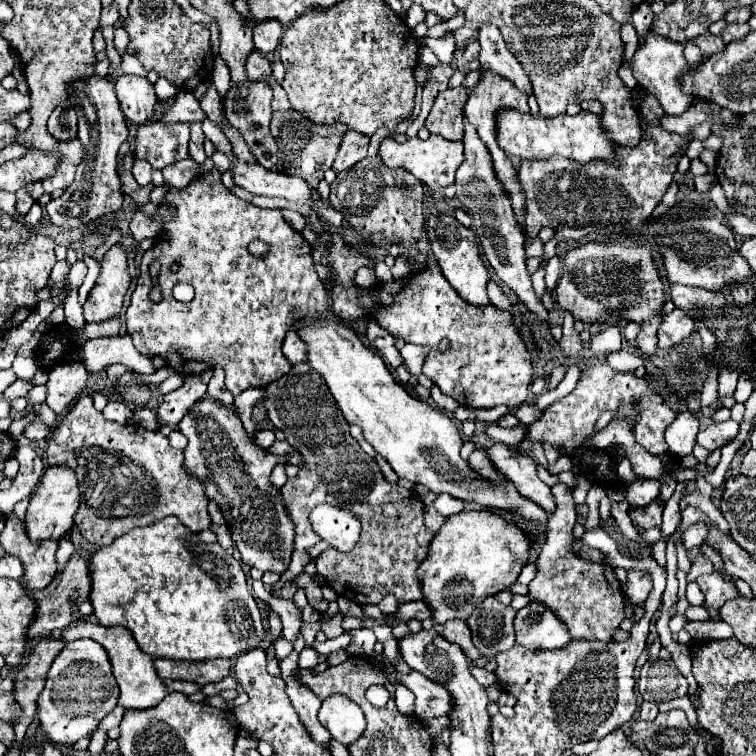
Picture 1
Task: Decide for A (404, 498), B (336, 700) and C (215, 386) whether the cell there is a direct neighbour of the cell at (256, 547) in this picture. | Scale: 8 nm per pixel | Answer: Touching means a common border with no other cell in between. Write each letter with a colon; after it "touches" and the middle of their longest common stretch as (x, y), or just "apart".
A: touches (287, 512)
B: apart
C: touches (218, 401)

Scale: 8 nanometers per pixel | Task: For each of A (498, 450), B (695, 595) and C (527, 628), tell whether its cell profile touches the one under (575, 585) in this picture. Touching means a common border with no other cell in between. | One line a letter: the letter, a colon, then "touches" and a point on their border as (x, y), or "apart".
A: touches (554, 501)
B: apart
C: touches (555, 614)

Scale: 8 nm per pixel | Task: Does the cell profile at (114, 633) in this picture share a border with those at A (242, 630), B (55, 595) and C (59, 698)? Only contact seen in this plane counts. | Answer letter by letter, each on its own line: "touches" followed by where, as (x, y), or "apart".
A: touches (130, 633)
B: touches (76, 621)
C: touches (108, 659)

